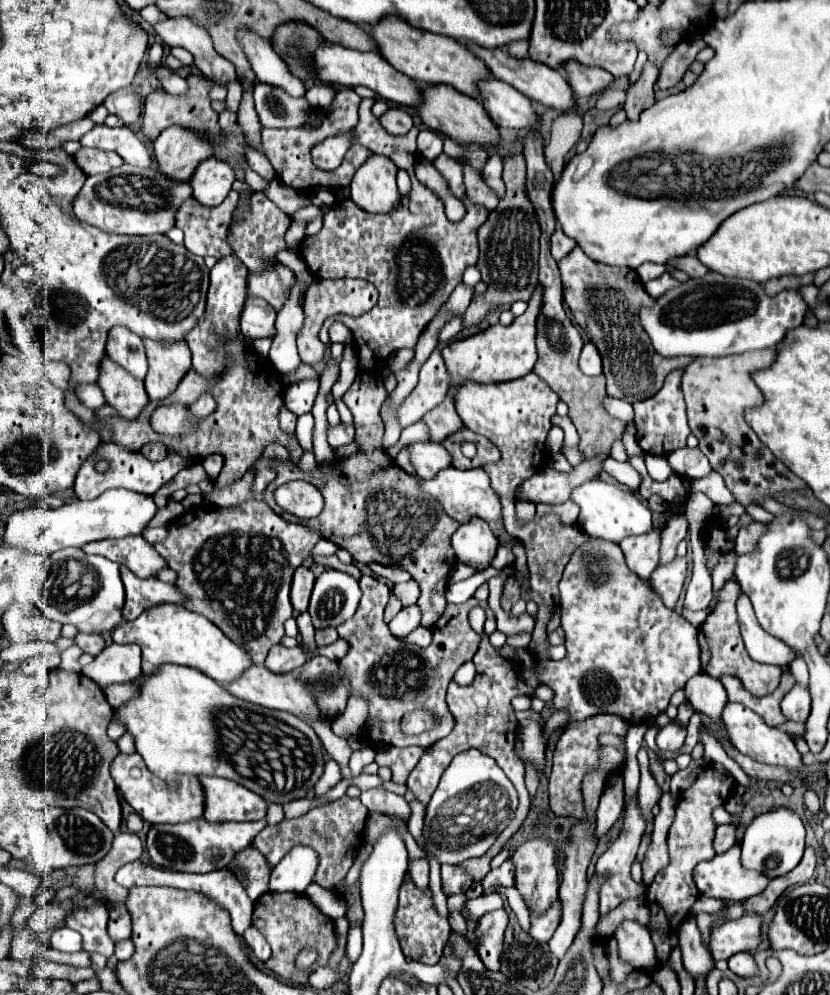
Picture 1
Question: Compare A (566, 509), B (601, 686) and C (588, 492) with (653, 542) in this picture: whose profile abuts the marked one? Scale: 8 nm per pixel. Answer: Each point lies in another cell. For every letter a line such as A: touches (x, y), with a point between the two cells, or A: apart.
A: apart
B: touches (629, 566)
C: touches (637, 534)

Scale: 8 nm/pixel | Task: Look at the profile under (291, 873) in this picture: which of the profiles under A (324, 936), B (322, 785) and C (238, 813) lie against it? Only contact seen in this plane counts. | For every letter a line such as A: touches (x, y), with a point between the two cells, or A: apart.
A: touches (286, 891)
B: apart
C: apart

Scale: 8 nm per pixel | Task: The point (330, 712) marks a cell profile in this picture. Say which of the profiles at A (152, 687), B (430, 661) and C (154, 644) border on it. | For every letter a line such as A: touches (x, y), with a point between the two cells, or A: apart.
A: touches (247, 700)
B: touches (344, 676)
C: touches (239, 675)

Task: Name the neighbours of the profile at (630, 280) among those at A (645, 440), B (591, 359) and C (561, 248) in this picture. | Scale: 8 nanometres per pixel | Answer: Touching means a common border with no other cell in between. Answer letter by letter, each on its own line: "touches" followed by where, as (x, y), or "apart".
A: touches (660, 387)
B: touches (600, 355)
C: touches (567, 254)

